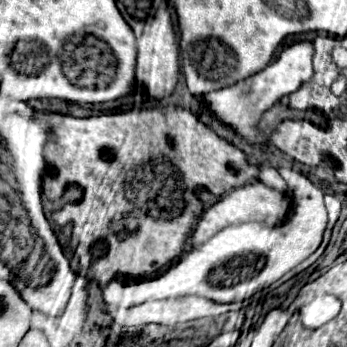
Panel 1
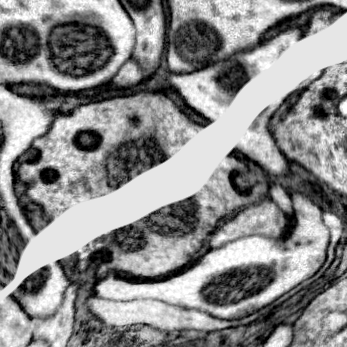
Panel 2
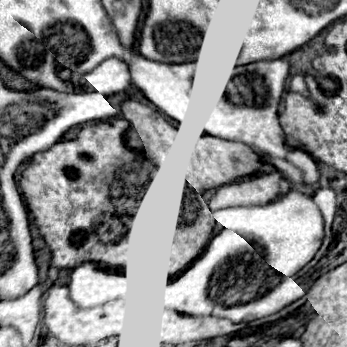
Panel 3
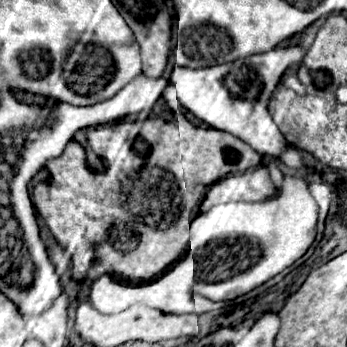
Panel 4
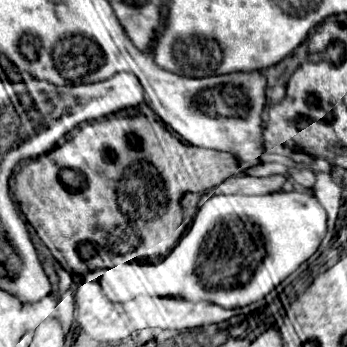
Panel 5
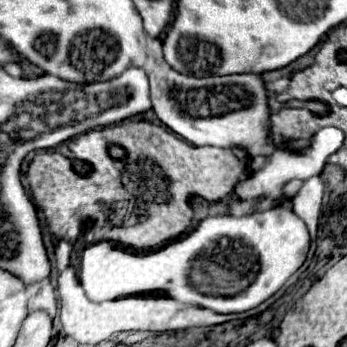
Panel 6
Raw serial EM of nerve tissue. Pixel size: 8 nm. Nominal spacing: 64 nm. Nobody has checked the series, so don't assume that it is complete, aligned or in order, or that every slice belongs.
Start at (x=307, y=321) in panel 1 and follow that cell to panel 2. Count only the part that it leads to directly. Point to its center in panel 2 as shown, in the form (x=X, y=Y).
(x=337, y=319)

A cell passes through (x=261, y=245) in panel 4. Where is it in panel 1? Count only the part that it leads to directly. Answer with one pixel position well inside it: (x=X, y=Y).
(x=242, y=261)

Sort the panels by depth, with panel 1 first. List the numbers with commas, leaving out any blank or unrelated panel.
1, 2, 4, 3, 5, 6

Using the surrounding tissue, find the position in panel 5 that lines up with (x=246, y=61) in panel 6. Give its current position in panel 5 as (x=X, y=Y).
(x=244, y=58)

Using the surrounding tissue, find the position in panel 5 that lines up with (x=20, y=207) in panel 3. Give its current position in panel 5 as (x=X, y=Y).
(x=17, y=218)

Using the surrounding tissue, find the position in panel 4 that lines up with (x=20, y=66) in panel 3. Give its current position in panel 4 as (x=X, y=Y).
(x=27, y=72)

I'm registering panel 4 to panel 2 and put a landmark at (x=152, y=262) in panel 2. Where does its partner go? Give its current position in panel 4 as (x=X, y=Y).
(x=147, y=263)

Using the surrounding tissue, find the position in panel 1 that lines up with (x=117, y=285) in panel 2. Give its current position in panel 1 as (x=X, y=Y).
(x=114, y=285)

